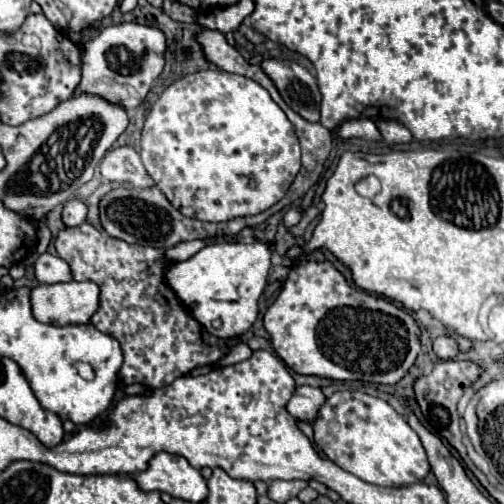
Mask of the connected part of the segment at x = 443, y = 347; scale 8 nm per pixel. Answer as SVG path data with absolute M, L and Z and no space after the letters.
M440 336L434 340L434 352L440 360L450 360L458 354L458 344L452 336Z

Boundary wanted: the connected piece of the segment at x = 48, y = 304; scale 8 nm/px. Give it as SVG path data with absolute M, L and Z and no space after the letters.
M94 282L42 284L32 290L34 318L44 324L88 324L100 306Z

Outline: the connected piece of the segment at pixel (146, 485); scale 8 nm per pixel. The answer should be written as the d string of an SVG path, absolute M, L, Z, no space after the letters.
M158 452L148 462L144 472L130 474L130 478L144 492L168 492L174 498L182 498L188 502L202 502L208 496L206 480L202 474L184 460L184 456Z

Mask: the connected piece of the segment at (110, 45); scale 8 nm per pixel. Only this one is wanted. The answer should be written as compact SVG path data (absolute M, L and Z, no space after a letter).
M114 24L100 32L98 40L82 46L82 80L72 96L94 94L110 104L120 104L124 110L132 110L142 104L150 92L152 82L164 68L166 38L158 28L140 24Z

